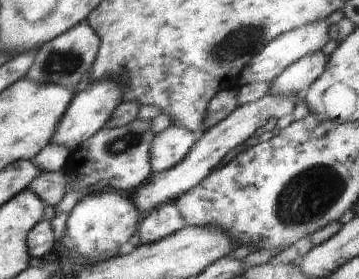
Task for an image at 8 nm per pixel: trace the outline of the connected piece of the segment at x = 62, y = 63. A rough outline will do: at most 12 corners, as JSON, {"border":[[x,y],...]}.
{"border":[[85,20],[41,46],[24,78],[75,87],[100,38]]}

